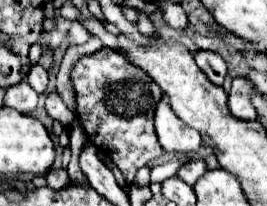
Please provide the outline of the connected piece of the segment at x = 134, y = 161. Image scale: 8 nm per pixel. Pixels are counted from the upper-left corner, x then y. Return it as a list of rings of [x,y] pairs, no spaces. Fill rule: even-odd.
[[[108,48],[80,58],[70,70],[70,78],[78,102],[78,120],[84,134],[98,150],[110,156],[110,160],[124,174],[126,182],[132,182],[142,166],[154,162],[164,152],[156,140],[152,124],[162,90],[144,70]]]

